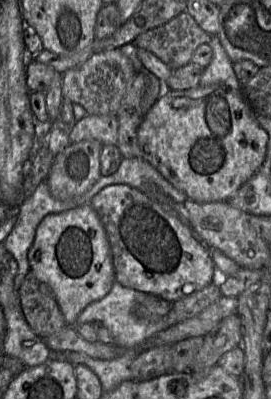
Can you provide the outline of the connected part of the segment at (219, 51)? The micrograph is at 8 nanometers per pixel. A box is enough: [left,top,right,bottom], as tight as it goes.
[199,36,241,89]

